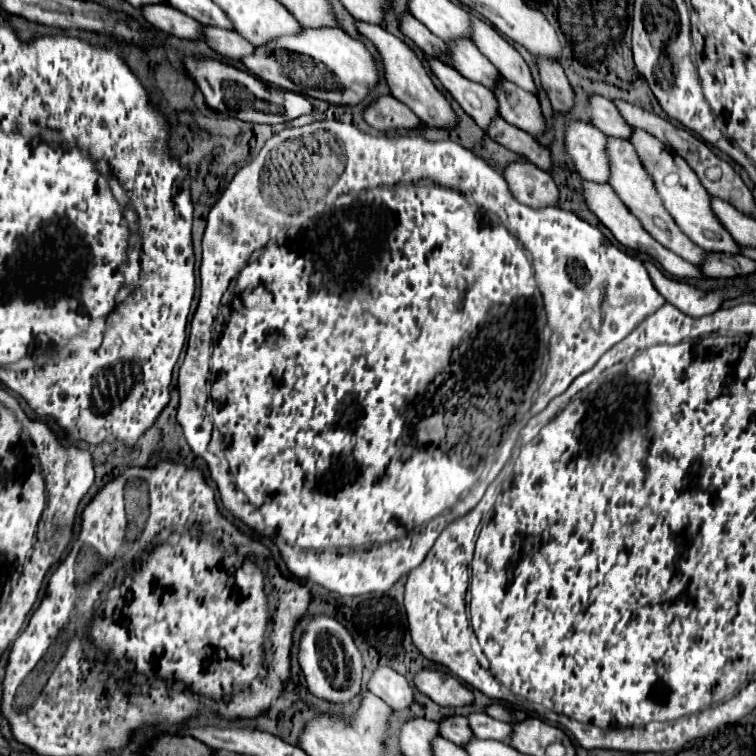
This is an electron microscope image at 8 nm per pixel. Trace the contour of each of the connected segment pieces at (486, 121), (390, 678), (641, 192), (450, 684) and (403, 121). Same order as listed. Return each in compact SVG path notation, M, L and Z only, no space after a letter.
M426 57L432 71L436 73L436 77L442 81L442 85L450 91L450 95L460 103L460 107L486 131L488 125L492 125L492 121L496 117L500 117L498 113L498 101L494 97L494 93L490 89L484 89L484 85L468 81L466 77L462 77L458 71L454 71L452 67Z
M378 667L370 677L368 689L392 709L408 709L414 701L412 687L392 667Z
M608 137L608 151L610 151L610 185L612 189L618 193L618 197L622 199L622 203L640 219L640 223L644 225L644 229L658 241L662 243L666 249L674 251L676 255L680 255L682 259L690 261L692 265L700 265L706 259L706 251L702 247L698 247L696 243L692 243L676 225L676 221L672 219L672 215L666 211L652 177L648 175L646 167L640 163L640 157L636 155L636 149L630 141L624 139L616 139L616 137Z
M424 669L416 675L414 683L418 691L428 695L434 703L442 707L466 707L474 703L472 691L450 673Z
M380 97L370 107L364 109L364 119L370 127L378 131L394 131L394 129L420 129L420 119L398 99Z

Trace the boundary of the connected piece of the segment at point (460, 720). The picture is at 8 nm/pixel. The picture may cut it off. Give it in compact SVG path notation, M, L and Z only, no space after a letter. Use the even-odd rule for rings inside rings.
M450 717L450 719L442 721L440 723L440 735L454 741L460 747L464 747L464 743L474 739L474 733L472 733L466 717Z

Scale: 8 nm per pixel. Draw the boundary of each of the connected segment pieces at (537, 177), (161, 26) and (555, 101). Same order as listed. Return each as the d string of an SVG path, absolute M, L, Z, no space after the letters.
M528 161L508 165L504 179L508 181L514 197L532 209L554 207L558 203L558 187L552 181L550 173L538 169Z
M168 3L162 5L144 5L142 7L144 19L158 31L164 31L168 35L174 35L178 39L188 39L188 41L200 41L204 39L204 25L194 21L192 17L180 13Z
M536 57L538 69L540 69L540 79L542 79L542 87L548 93L554 111L566 115L572 111L574 107L574 91L564 75L564 69L550 59L540 59Z

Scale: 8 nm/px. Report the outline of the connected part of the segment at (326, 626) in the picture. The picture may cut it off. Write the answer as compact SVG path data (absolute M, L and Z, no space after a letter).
M318 615L310 623L308 631L302 635L298 659L300 659L300 667L306 675L308 691L314 697L324 699L332 705L342 705L342 703L350 703L354 697L360 695L362 655L360 655L358 647L354 645L352 635L338 621L334 621L326 615Z

